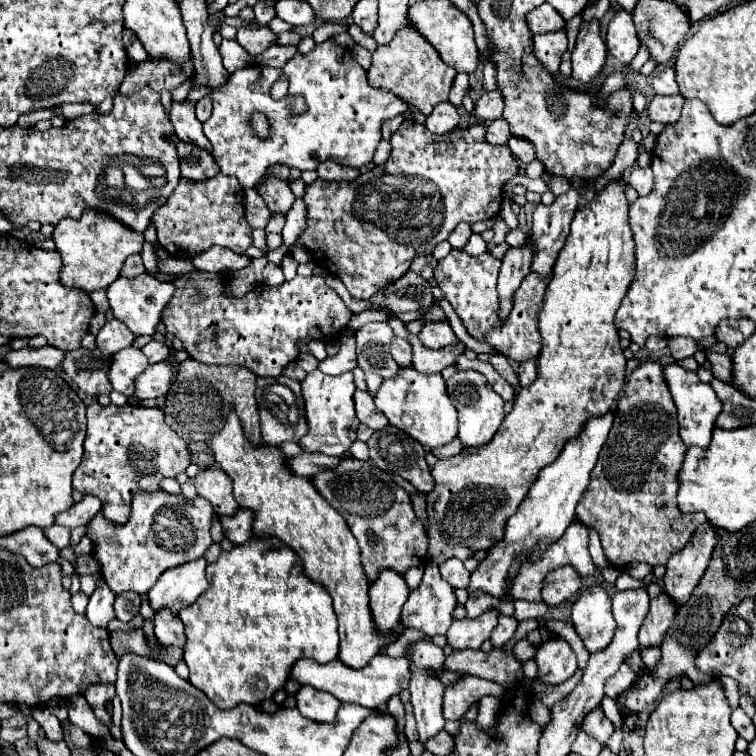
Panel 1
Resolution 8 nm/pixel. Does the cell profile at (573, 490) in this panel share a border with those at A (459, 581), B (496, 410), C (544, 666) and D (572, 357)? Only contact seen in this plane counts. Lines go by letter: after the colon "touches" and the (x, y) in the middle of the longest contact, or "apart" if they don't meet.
A: touches (469, 581)
B: apart
C: apart
D: touches (545, 467)

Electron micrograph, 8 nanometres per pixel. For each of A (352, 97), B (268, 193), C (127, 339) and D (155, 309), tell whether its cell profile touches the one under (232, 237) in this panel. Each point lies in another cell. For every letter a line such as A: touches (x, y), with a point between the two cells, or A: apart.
A: touches (234, 177)
B: apart
C: apart
D: apart

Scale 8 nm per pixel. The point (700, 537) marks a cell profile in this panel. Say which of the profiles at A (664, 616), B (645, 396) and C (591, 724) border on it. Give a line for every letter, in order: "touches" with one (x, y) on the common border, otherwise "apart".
A: touches (670, 599)
B: touches (686, 542)
C: apart

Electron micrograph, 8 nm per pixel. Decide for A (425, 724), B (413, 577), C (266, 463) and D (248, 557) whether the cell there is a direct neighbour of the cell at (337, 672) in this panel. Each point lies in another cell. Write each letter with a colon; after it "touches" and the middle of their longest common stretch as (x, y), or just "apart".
A: touches (411, 670)
B: apart
C: touches (361, 667)
D: touches (312, 659)

